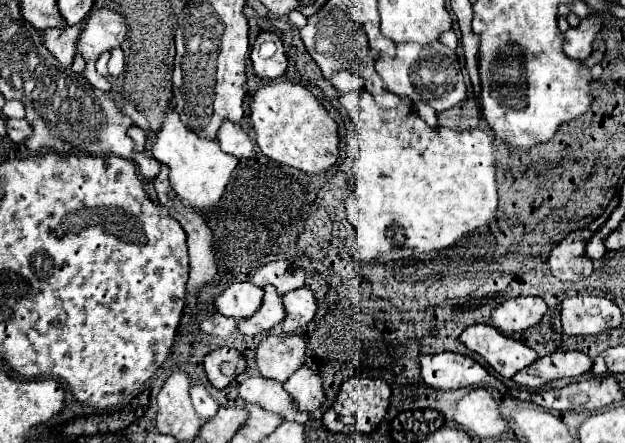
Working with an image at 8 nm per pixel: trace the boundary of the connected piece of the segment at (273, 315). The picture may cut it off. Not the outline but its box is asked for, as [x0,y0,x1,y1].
[238,286,286,336]

